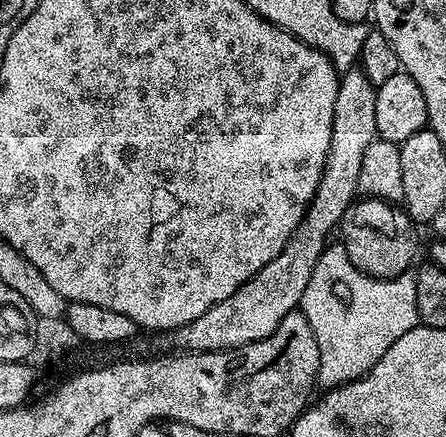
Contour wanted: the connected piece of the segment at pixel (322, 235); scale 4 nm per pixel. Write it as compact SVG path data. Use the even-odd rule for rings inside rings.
M359 66L351 67L339 76L338 93L334 97L334 121L330 129L330 149L326 153L326 165L318 181L318 189L304 210L304 220L294 229L290 241L250 281L243 283L226 301L210 305L202 317L177 327L174 338L181 352L193 351L229 351L232 347L241 347L262 337L270 337L278 325L299 308L302 293L306 293L306 284L314 274L314 265L322 257L325 247L330 242L328 234L339 228L346 209L351 207L358 195L358 173L362 173L362 156L378 136L374 121L374 101L376 87L366 77Z

